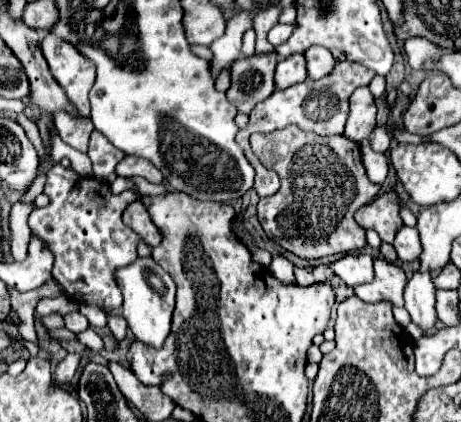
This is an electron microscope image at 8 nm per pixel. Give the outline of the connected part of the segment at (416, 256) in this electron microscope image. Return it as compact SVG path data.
M404 226L404 228L396 234L394 248L396 248L398 258L400 258L402 262L416 262L416 260L420 260L422 242L420 242L418 230Z

